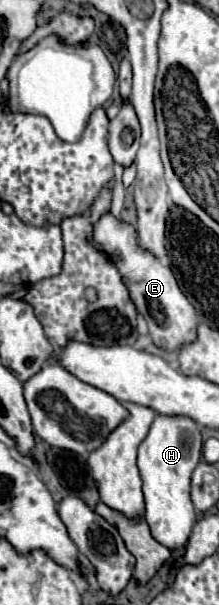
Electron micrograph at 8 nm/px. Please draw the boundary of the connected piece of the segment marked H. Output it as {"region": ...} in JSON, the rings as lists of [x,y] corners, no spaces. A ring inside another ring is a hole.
{"region":[[[155,415],[147,437],[139,445],[139,472],[145,495],[145,519],[153,537],[169,549],[183,547],[195,525],[195,507],[189,499],[189,479],[201,459],[201,431],[191,417]]]}

